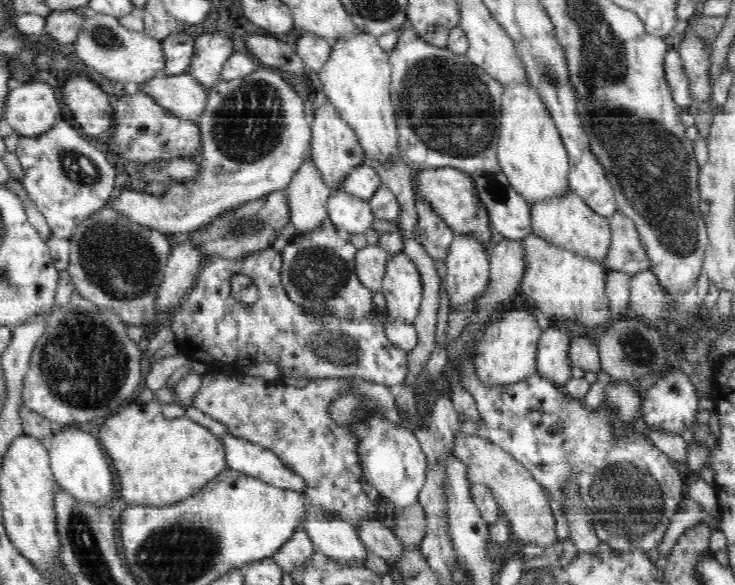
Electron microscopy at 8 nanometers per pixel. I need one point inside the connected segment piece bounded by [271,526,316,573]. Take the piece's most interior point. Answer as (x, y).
(297, 550)

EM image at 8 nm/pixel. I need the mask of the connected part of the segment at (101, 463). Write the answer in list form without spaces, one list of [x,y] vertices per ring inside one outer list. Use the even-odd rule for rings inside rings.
[[[67,426],[56,432],[54,430],[48,452],[55,481],[73,497],[94,504],[102,504],[112,498],[114,482],[112,482],[110,464],[106,453],[102,451],[98,440],[92,434],[78,430],[78,426]]]

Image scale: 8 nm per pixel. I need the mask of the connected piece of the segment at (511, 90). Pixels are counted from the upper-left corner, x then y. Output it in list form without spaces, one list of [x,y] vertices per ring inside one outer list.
[[[529,79],[524,83],[508,83],[502,91],[497,158],[508,181],[529,203],[563,195],[570,190],[567,150],[551,118],[551,112]]]

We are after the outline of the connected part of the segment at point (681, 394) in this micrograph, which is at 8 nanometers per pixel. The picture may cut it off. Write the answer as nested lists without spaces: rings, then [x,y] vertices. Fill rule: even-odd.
[[[668,372],[666,376],[661,376],[654,386],[648,386],[646,396],[642,397],[642,422],[648,430],[682,434],[684,430],[692,428],[694,418],[698,414],[698,394],[686,373]]]

